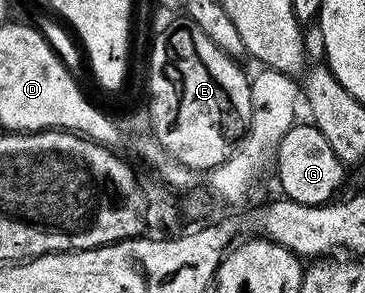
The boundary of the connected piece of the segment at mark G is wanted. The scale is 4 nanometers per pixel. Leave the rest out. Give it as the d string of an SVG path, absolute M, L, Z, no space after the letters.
M295 123L278 145L276 174L278 185L282 188L281 196L287 201L295 201L301 205L325 205L335 200L338 188L348 173L347 166L336 159L336 151L328 144L328 139L320 135L313 123Z

